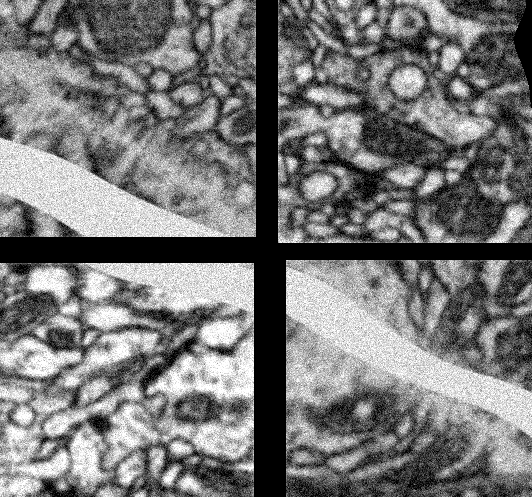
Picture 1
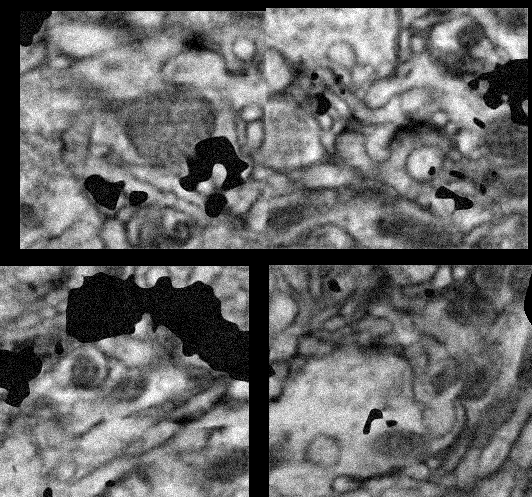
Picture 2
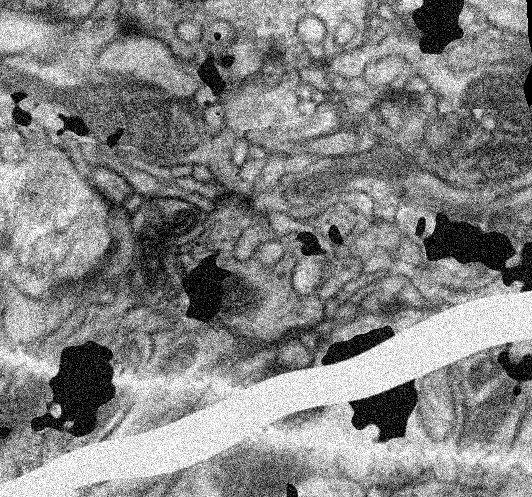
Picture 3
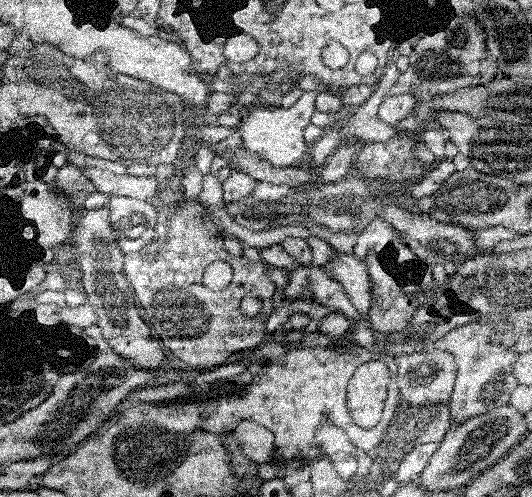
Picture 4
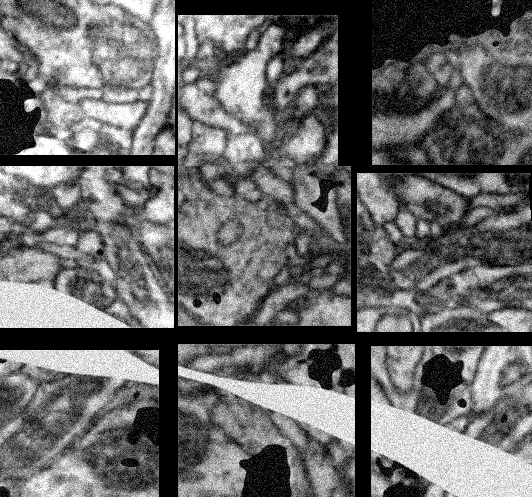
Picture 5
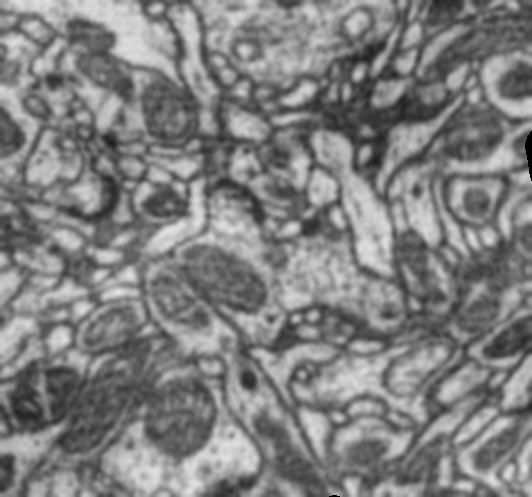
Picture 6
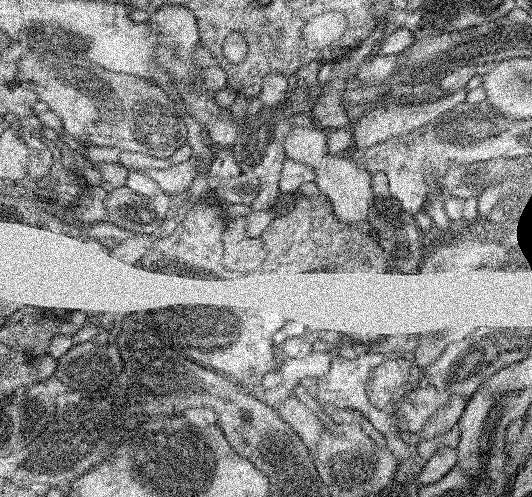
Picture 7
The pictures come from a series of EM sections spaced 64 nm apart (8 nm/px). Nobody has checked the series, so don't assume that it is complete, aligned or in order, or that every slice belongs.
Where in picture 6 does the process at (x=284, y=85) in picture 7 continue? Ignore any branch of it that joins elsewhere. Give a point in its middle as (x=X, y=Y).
(x=307, y=93)

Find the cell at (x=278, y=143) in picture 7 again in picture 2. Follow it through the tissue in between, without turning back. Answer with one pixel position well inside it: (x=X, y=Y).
(x=260, y=212)

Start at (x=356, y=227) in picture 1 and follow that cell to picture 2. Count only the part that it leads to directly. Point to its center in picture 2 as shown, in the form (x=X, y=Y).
(x=364, y=339)

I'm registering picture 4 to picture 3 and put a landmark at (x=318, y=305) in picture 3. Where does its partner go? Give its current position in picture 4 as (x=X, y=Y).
(x=266, y=331)

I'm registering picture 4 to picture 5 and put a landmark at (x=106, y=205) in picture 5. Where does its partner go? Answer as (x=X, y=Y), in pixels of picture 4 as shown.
(x=97, y=260)

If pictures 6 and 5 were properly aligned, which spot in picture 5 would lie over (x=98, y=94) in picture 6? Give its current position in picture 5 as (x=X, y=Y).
(x=47, y=37)

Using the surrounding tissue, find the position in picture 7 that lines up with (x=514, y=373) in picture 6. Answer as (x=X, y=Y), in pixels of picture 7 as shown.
(x=468, y=407)

